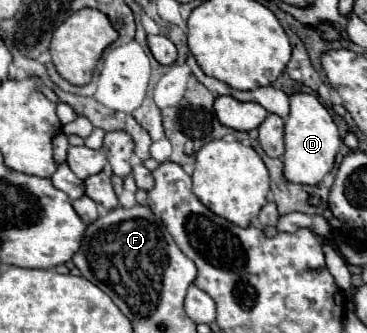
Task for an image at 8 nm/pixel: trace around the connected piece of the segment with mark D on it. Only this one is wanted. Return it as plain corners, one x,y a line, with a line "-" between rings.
292,93
290,97
290,115
286,119
284,129
284,175
288,181
294,183
320,183
326,173
332,171
334,159
338,153
338,147
342,143
342,137
338,133
338,127
330,115
330,111
320,103
320,99
312,93

